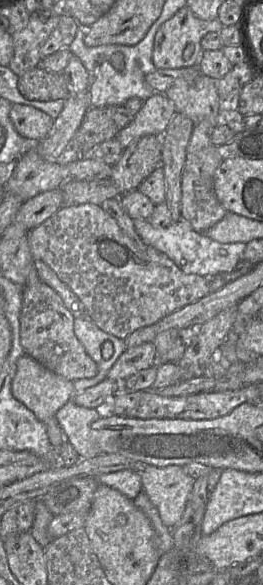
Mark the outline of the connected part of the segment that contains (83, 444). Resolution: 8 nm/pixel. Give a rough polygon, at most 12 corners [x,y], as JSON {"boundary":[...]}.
{"boundary":[[72,399],[56,413],[80,459],[102,454],[91,429],[98,410]]}

